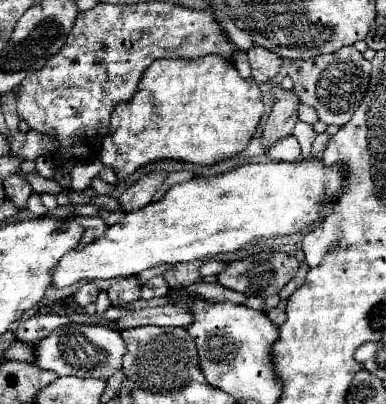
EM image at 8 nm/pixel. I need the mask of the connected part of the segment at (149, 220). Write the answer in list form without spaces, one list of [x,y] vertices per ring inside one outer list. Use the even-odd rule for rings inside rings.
[[[303,159],[295,163],[249,163],[239,169],[233,169],[225,175],[217,177],[195,177],[187,183],[173,185],[159,201],[153,201],[145,205],[139,211],[123,215],[115,225],[107,227],[105,235],[101,239],[95,239],[93,243],[85,245],[83,249],[69,251],[57,267],[51,271],[51,285],[57,289],[75,285],[79,281],[101,281],[101,279],[123,279],[139,275],[145,269],[157,267],[157,265],[173,265],[181,261],[197,261],[207,259],[217,253],[229,253],[237,251],[243,245],[255,241],[257,237],[269,237],[269,235],[289,235],[299,233],[307,225],[311,225],[317,217],[323,205],[329,205],[337,191],[343,187],[345,175],[341,173],[341,165],[325,167],[319,159]]]

